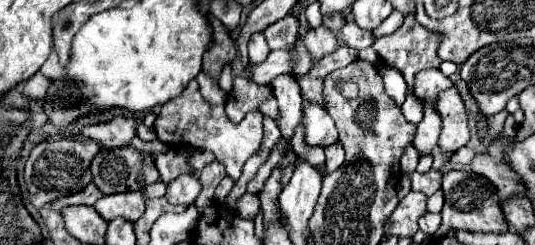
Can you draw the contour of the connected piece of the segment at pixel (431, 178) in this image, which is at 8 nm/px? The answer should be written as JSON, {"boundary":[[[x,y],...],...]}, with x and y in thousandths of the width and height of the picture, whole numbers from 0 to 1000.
{"boundary":[[[798,698],[798,706],[764,706],[764,731],[768,731],[768,771],[779,771],[779,780],[791,780],[794,796],[809,796],[821,763],[824,763],[824,722],[828,722],[828,698]]]}

